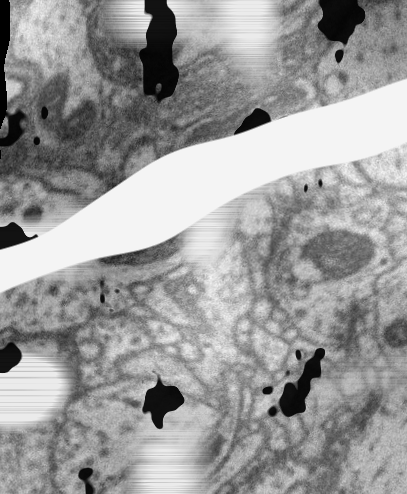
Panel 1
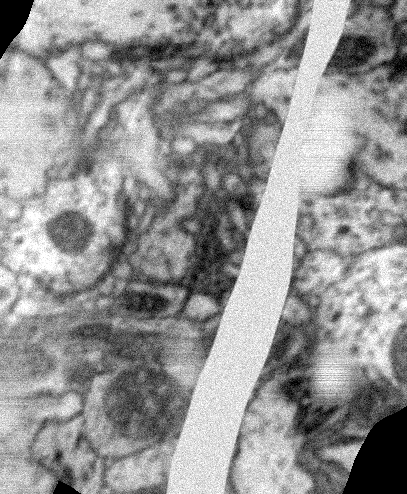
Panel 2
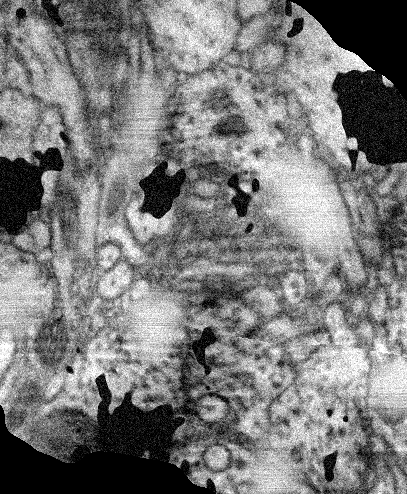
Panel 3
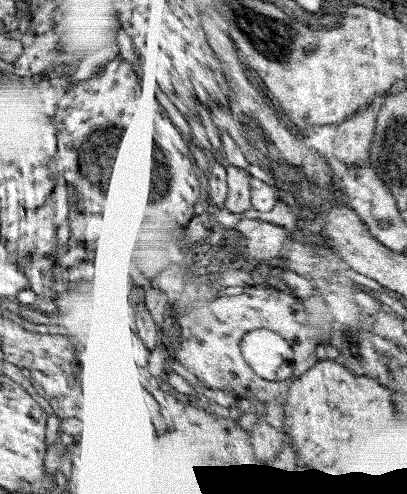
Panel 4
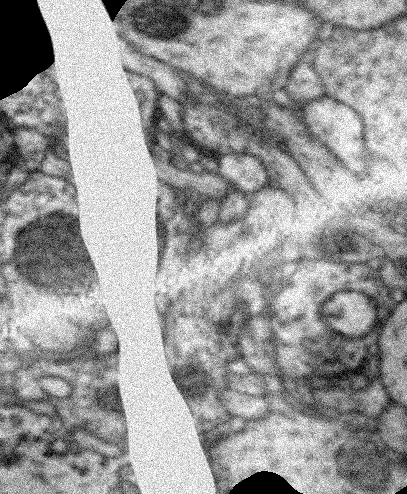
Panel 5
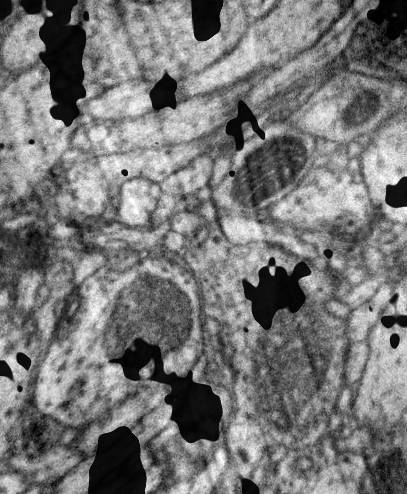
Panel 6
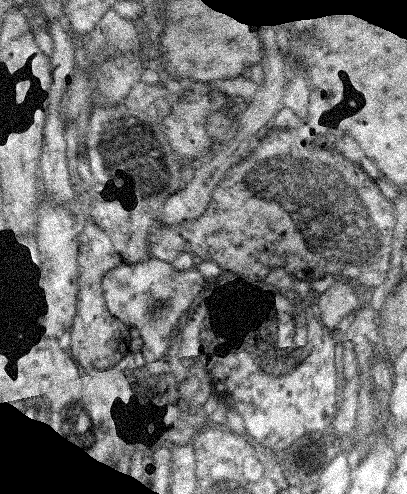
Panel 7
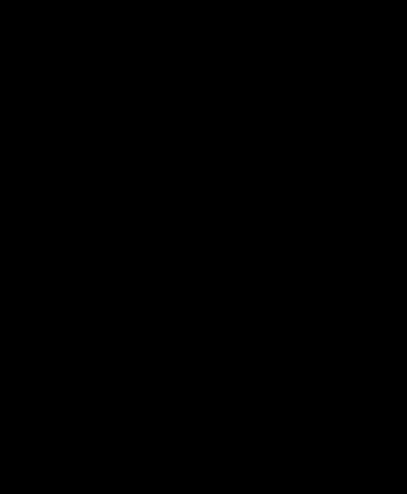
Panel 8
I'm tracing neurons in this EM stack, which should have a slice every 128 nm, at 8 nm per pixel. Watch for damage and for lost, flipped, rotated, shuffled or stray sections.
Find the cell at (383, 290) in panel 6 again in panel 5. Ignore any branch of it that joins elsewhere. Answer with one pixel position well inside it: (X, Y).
(237, 404)

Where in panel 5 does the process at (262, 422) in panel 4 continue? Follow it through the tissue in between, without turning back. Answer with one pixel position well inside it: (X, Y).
(394, 429)

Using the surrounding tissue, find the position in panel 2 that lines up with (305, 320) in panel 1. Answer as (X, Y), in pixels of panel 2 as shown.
(115, 182)

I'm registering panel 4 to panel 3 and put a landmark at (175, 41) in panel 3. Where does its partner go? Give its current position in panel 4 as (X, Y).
(353, 377)

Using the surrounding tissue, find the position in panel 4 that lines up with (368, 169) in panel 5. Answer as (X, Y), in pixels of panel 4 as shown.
(390, 232)

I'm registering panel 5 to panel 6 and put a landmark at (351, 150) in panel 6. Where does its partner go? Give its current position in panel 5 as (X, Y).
(405, 294)

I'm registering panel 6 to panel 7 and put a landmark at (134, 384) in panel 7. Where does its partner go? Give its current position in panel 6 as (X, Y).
(30, 216)

